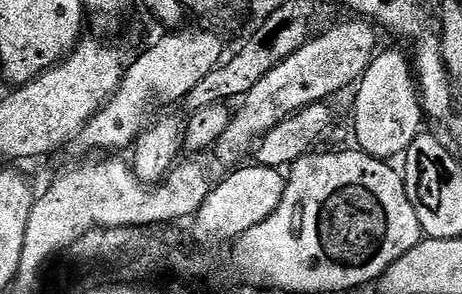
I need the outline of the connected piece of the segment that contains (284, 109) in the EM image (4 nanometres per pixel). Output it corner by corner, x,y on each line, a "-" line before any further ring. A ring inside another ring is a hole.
363,18
350,19
349,23
340,23
320,36
317,34
309,38
297,51
290,53
286,61
274,65
274,69
270,69
270,73
266,73
258,85
254,85
254,89
243,96
244,113
235,112
231,116
228,128
212,148
212,154
220,164
229,167
239,164
242,161
240,159
251,147
253,150
254,144
263,138
270,127
277,127
290,116
297,115
303,107
331,100
331,95
359,83
372,64
372,56
378,51
376,31
370,24
363,23

